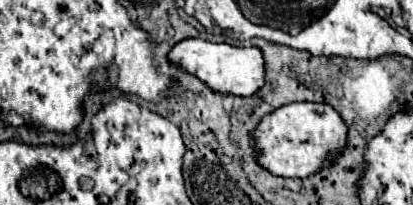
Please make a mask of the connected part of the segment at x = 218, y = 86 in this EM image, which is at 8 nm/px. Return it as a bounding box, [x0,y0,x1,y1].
[168,38,264,96]

